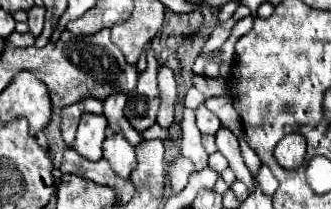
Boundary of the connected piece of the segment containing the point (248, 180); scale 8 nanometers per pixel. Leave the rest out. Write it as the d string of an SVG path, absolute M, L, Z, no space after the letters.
M221 128L221 130L217 130L215 138L217 138L217 150L229 160L229 168L235 172L235 176L237 176L241 182L247 184L249 190L253 190L251 172L249 172L249 168L245 166L245 162L243 162L243 158L241 158L239 142L237 142L237 138L233 136L233 132L227 130L227 128Z

